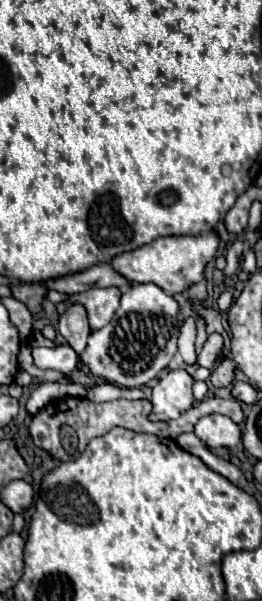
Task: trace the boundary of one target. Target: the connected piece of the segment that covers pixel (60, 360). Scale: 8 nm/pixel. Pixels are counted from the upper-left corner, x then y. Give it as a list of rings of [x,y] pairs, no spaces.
[[[68,344],[56,348],[32,348],[32,358],[38,368],[54,368],[64,374],[72,374],[80,360],[80,356]]]

